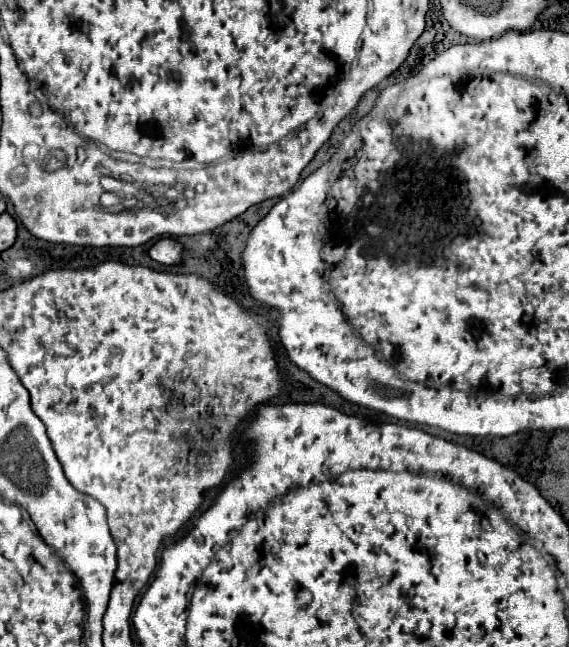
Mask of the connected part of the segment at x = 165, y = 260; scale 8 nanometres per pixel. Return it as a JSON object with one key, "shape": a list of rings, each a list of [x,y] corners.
{"shape":[[[159,238],[151,248],[149,248],[149,256],[153,260],[157,260],[159,264],[171,266],[171,264],[179,264],[181,262],[181,244],[173,238]]]}

